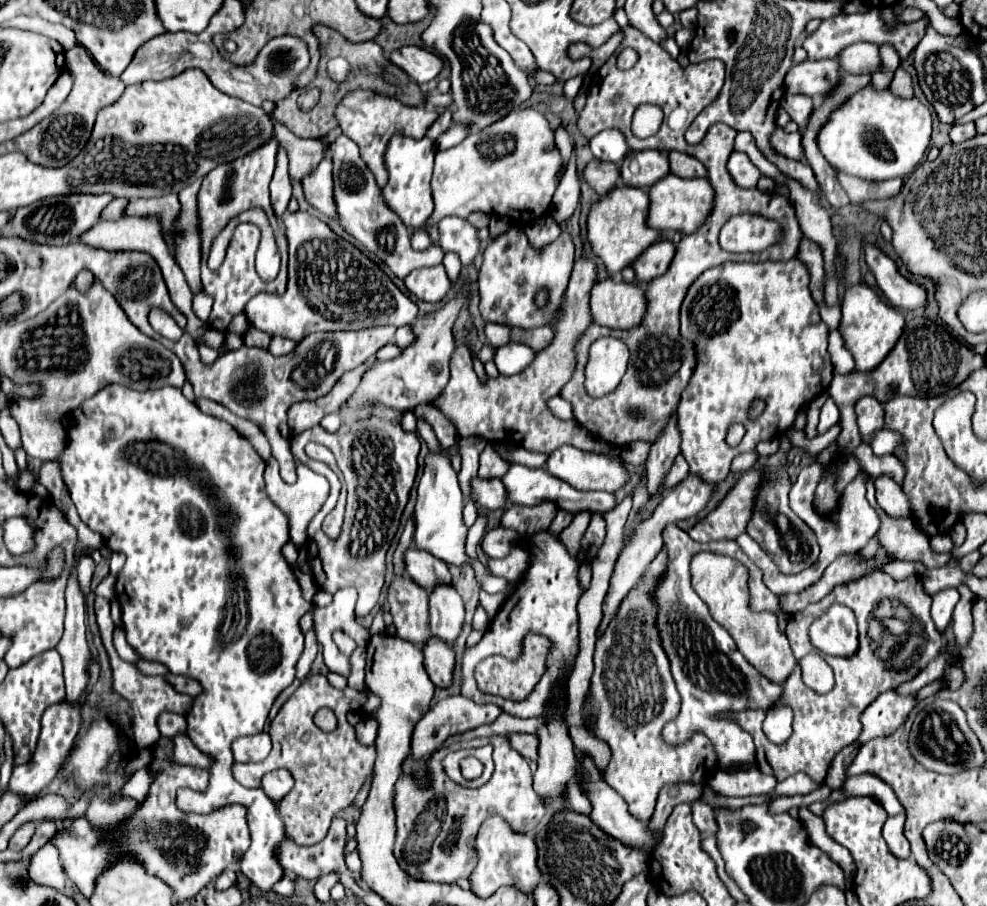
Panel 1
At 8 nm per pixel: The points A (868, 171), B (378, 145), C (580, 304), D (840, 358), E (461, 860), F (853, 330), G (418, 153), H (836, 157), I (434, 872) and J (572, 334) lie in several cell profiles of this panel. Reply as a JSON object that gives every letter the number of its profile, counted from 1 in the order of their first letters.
{"A":1,"B":2,"C":3,"D":4,"E":5,"F":6,"G":7,"H":1,"I":5,"J":3}

